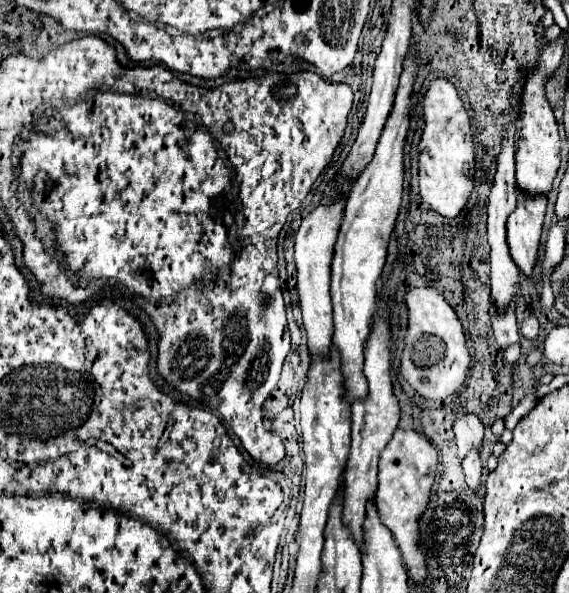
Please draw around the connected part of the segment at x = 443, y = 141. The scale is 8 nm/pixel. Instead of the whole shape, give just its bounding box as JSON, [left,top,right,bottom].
[418,79,474,217]

